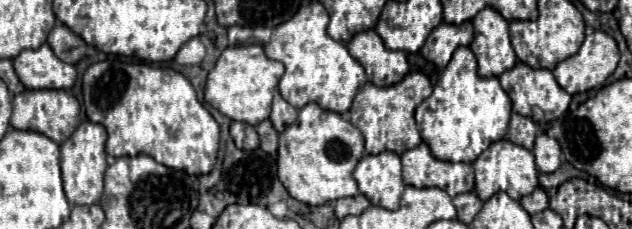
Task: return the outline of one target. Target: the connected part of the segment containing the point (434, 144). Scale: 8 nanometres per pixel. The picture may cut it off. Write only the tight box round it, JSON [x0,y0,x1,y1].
[416,47,512,163]

